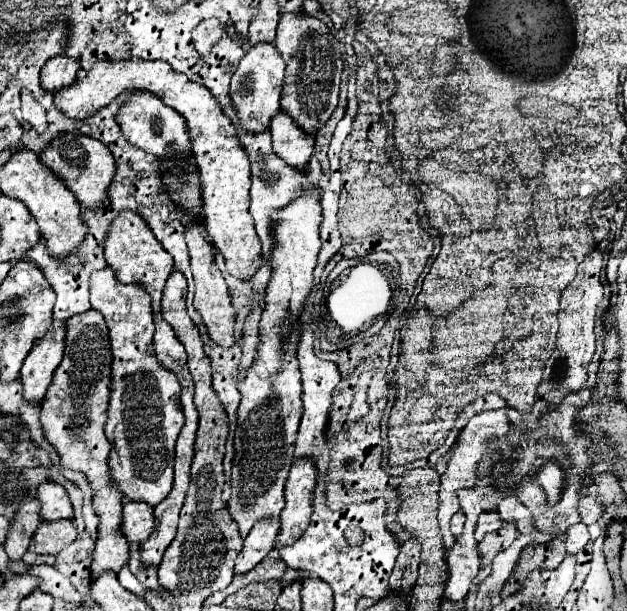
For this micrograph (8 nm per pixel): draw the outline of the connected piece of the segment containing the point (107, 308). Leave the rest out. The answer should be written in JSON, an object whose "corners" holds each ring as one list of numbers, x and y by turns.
{"corners":[[107,266,91,274,91,308,99,310,107,320,109,338,111,338,111,354,113,354,113,370,111,370,111,402,109,402,109,420,105,424,105,436,113,444,109,454,111,476,115,484,121,488,125,498,131,502,145,502,157,506,173,486,173,460,175,460,175,442,183,428,183,412,179,406,179,380,167,368,157,364,157,356,153,352,153,312,151,312,151,296,137,284,121,284,115,278,115,272]]}

